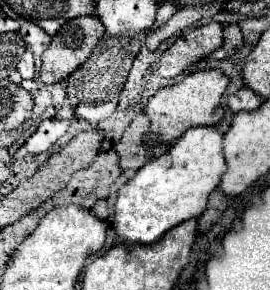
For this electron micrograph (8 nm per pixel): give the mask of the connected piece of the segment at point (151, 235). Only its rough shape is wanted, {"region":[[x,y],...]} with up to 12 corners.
{"region":[[189,128],[119,188],[113,226],[153,244],[199,218],[223,134]]}

